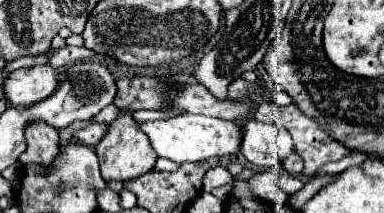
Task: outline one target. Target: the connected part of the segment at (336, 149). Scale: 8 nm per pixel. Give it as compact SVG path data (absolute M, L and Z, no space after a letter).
M271 100L261 102L257 112L255 112L255 118L261 120L261 122L271 122L271 124L283 126L285 130L289 130L289 134L293 138L293 150L303 158L303 162L307 166L307 178L313 178L319 172L319 168L323 168L327 162L337 162L343 156L351 154L351 150L347 146L343 146L339 140L333 140L329 136L329 132L319 122L315 122L315 118L309 118L307 114L303 114L299 110L299 106L295 106L295 104L279 106L279 104L271 102Z

